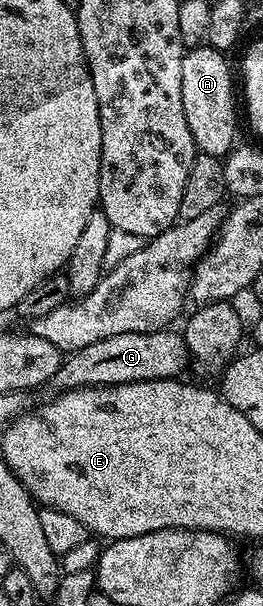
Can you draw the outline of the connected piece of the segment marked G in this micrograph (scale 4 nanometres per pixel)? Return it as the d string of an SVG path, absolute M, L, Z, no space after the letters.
M166 329L151 333L115 333L115 337L103 337L103 341L95 341L83 349L66 354L61 360L61 367L52 379L52 386L57 389L74 387L110 387L116 383L138 383L152 379L178 378L188 363L191 363L189 346L185 344L185 336L180 330Z

